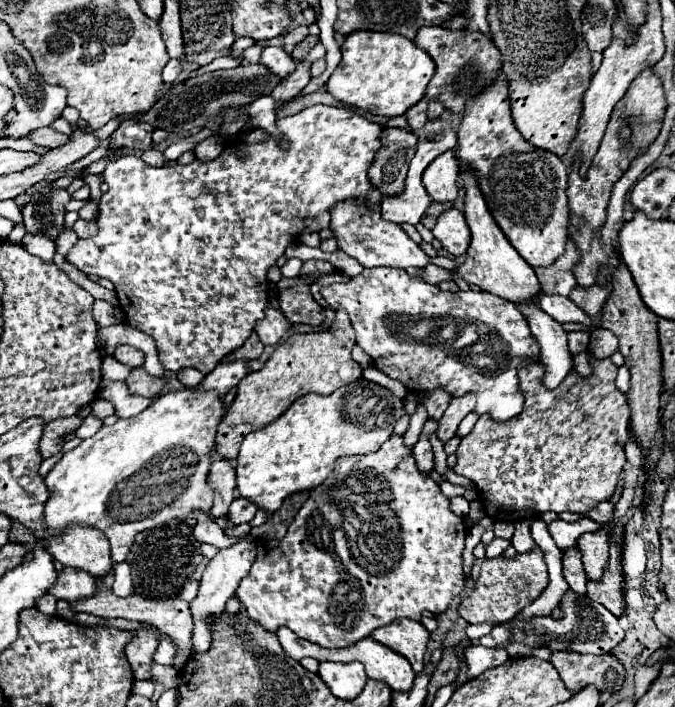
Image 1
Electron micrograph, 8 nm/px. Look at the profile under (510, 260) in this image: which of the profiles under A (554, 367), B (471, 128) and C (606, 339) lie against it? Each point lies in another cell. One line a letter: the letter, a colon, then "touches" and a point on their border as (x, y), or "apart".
A: touches (525, 300)
B: touches (494, 217)
C: apart

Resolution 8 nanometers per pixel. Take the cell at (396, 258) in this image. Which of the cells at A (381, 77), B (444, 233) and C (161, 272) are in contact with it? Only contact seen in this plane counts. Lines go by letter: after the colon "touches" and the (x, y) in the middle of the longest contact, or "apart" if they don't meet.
A: apart
B: apart
C: touches (336, 205)

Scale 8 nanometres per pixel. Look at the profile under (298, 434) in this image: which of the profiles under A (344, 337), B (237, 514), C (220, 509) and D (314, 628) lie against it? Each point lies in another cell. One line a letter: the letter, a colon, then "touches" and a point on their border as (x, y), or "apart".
A: touches (289, 404)
B: touches (249, 500)
C: touches (235, 477)
D: touches (348, 455)

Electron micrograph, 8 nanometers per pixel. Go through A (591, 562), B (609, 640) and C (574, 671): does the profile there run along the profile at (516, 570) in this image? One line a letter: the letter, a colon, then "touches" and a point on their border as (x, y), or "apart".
A: apart
B: touches (505, 622)
C: apart

